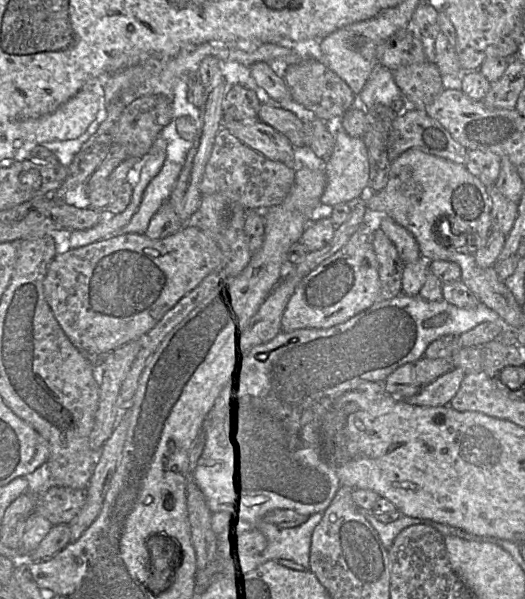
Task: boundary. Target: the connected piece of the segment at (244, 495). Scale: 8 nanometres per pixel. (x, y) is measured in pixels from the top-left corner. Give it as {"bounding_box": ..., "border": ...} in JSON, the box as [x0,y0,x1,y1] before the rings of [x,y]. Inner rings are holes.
{"bounding_box":[192,294,500,569],"border":[[[400,294],[399,296],[389,300],[376,301],[371,307],[358,313],[344,323],[327,329],[301,328],[288,333],[280,332],[269,342],[252,348],[250,350],[249,358],[253,361],[253,370],[243,371],[243,362],[236,367],[236,370],[232,373],[226,387],[217,398],[214,406],[206,416],[202,425],[202,431],[205,434],[205,444],[203,452],[192,475],[204,495],[210,511],[212,513],[227,513],[230,517],[230,522],[232,520],[256,521],[257,529],[266,536],[268,541],[267,547],[261,553],[262,563],[268,560],[278,560],[280,558],[284,558],[292,560],[308,569],[312,532],[316,525],[320,522],[322,512],[330,505],[337,490],[341,486],[336,471],[322,458],[318,448],[319,428],[336,401],[343,394],[353,390],[373,392],[376,394],[388,394],[385,390],[386,378],[400,366],[408,363],[415,363],[419,359],[423,358],[429,344],[436,339],[446,335],[460,335],[475,328],[481,323],[493,323],[500,321],[500,316],[481,302],[474,308],[463,309],[451,305],[443,299],[439,301],[427,301],[419,296],[407,296]],[[277,508],[292,509],[298,513],[310,516],[304,523],[296,527],[280,527],[262,520],[262,517],[266,513]]]}

